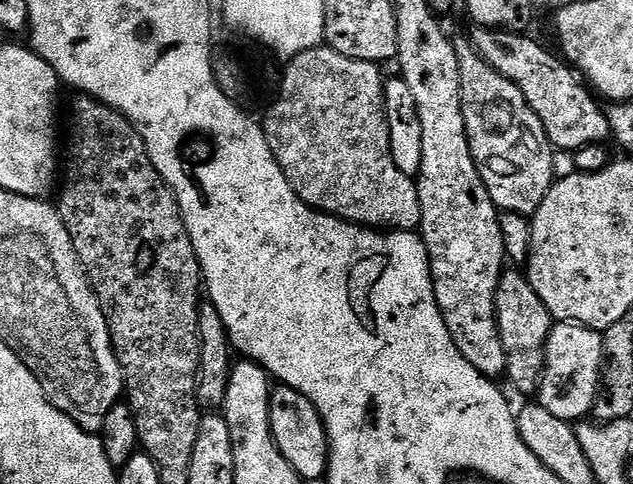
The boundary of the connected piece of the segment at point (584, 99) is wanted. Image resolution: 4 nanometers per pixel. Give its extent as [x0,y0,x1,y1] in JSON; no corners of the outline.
[470,27,609,151]

